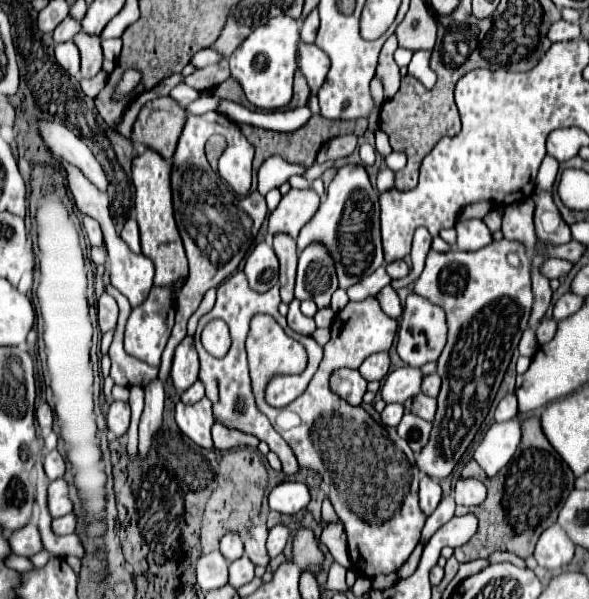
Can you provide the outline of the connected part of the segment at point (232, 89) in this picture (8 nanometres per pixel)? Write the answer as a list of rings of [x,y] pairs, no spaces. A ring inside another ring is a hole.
[[[231,78],[225,80],[223,84],[219,84],[219,86],[213,90],[213,94],[215,94],[217,98],[227,98],[227,100],[239,102],[239,104],[243,104],[243,106],[249,106],[243,88],[239,86],[239,82],[235,82],[235,80],[231,80]]]

